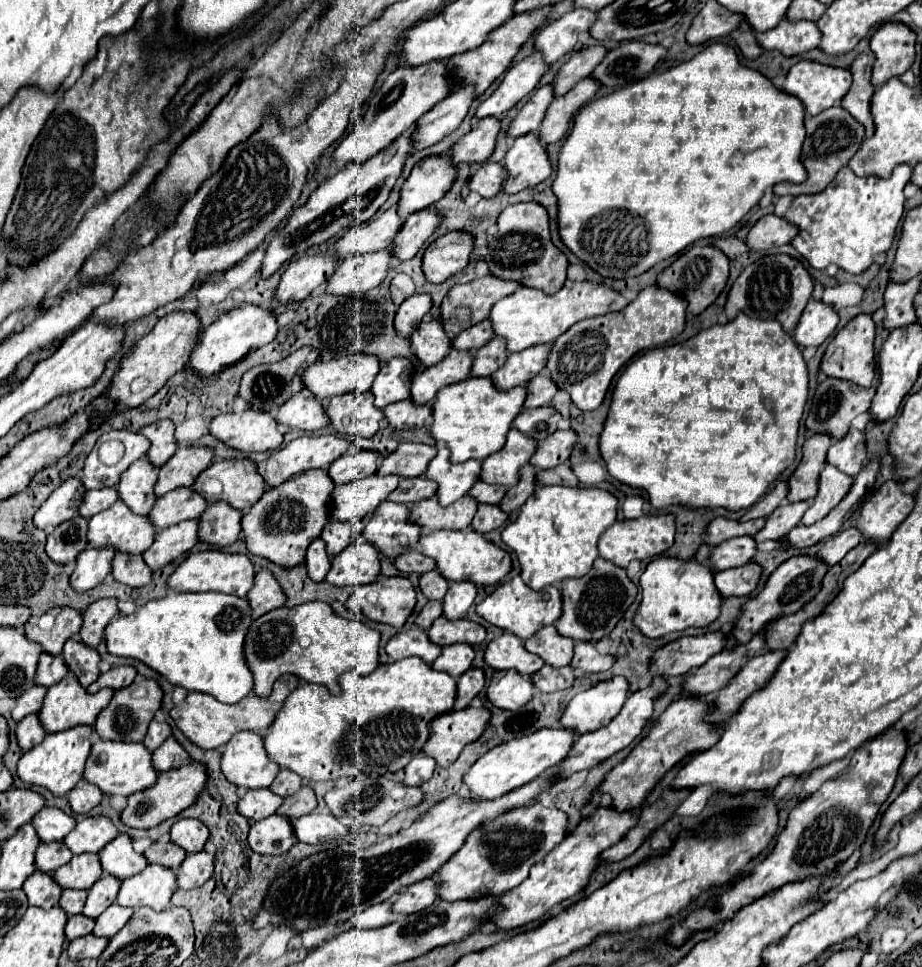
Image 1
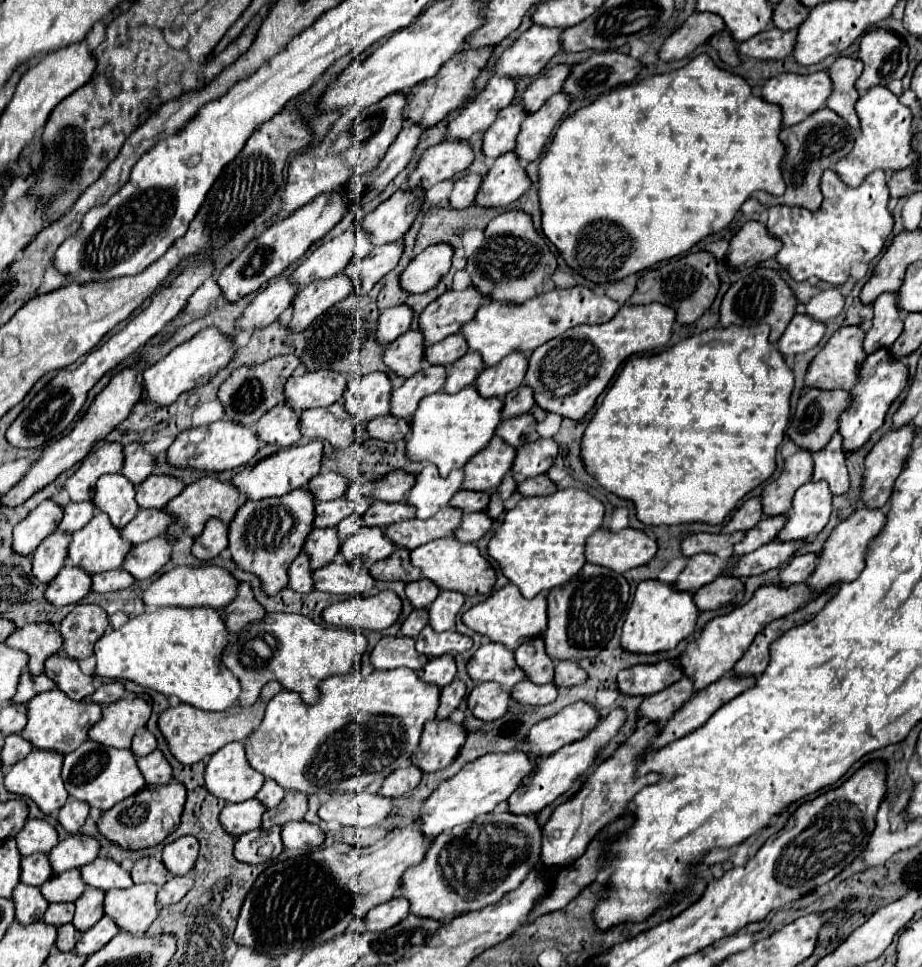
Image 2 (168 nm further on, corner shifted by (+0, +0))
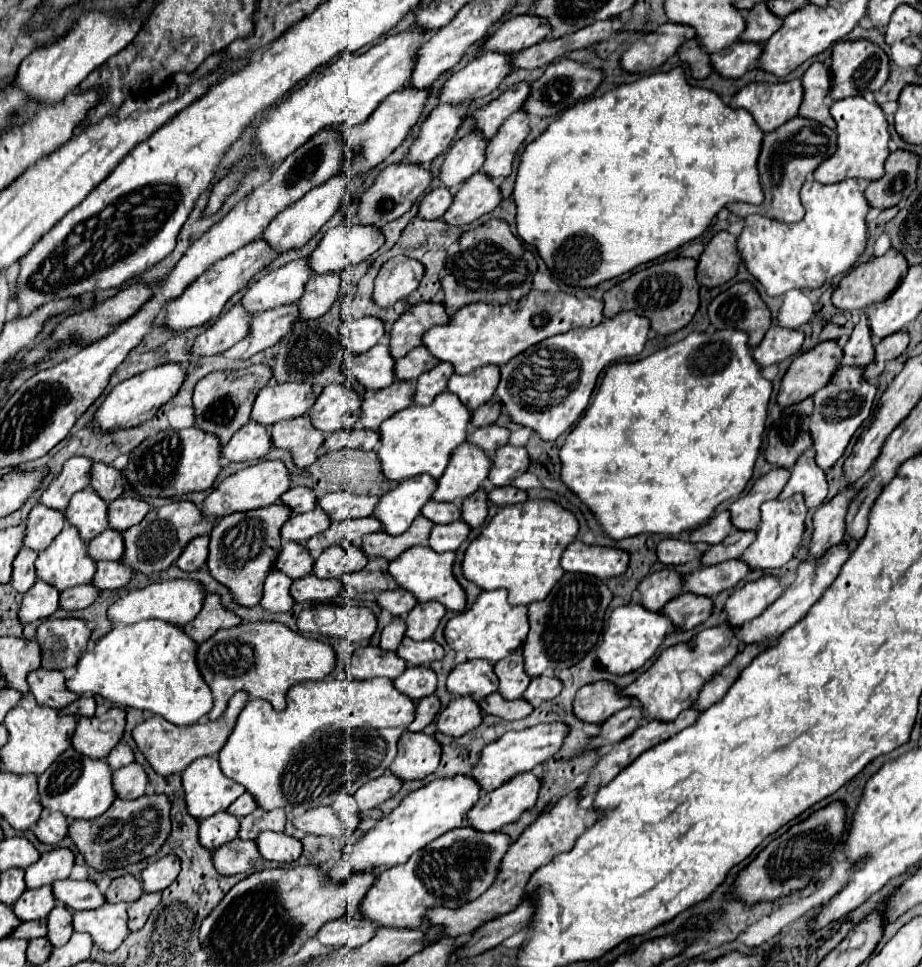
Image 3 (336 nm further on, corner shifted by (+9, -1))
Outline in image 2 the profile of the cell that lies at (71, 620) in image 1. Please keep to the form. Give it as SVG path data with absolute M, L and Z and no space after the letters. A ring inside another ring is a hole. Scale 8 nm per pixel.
M27 623L11 633L7 645L25 651L29 655L29 671L39 675L45 659L63 647L63 635L51 623Z

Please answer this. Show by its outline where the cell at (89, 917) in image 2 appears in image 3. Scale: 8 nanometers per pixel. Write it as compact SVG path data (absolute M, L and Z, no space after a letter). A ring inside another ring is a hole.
M54 906L52 912L46 916L46 940L56 948L56 946L64 946L70 940L70 918L72 914L68 910L62 910L62 906Z

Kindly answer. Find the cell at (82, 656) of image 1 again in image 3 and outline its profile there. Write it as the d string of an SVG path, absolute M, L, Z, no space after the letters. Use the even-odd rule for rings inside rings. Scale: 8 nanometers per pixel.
M34 670L28 674L28 684L30 684L30 692L34 694L36 702L40 706L48 706L54 710L60 710L64 706L68 706L70 702L78 700L78 694L70 694L70 690L66 690L66 678L62 672L58 670Z

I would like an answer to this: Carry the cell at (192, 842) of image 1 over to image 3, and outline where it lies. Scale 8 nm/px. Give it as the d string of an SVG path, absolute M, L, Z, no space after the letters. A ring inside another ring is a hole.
M174 854L160 858L154 864L148 864L140 874L144 894L166 890L176 880L178 870L180 870L180 866L178 866L178 858L174 858Z

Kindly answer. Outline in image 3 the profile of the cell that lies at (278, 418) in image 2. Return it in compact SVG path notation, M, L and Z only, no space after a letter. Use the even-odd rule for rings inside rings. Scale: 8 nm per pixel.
M248 422L230 438L228 444L222 446L222 458L228 462L250 462L264 458L270 448L270 434L266 426Z

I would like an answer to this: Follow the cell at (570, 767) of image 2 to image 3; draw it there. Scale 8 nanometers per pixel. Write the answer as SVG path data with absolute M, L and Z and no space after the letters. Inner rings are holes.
M520 774L494 792L482 794L480 800L466 812L464 826L478 832L496 832L502 826L516 822L524 810L536 804L540 780L532 774Z

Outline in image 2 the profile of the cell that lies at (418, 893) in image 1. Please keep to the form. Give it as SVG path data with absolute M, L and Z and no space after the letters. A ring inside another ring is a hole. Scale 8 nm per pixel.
M395 897L387 903L377 905L377 909L371 909L367 913L367 931L387 931L395 927L399 921L403 921L409 915L409 901L405 897Z

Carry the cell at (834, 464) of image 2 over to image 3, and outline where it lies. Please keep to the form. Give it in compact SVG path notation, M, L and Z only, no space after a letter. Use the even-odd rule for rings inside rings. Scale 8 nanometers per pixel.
M806 450L796 464L790 470L790 480L780 492L780 500L790 498L792 494L804 494L806 506L808 508L818 508L824 498L826 498L828 486L826 486L826 476L818 466L814 466L814 450Z

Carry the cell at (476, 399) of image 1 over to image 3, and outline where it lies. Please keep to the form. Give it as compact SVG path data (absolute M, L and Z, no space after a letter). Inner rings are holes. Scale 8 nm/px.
M440 392L430 406L408 406L398 414L390 416L378 428L380 448L376 450L382 474L394 482L428 474L440 478L454 446L466 442L466 430L470 426L470 410L462 406L456 394Z

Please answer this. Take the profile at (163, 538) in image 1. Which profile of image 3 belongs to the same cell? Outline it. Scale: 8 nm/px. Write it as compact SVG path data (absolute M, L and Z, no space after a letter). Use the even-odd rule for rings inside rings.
M98 562L96 574L90 584L96 586L100 592L116 590L116 588L126 586L132 576L134 574L130 574L130 570L126 570L126 566L122 566L122 562Z

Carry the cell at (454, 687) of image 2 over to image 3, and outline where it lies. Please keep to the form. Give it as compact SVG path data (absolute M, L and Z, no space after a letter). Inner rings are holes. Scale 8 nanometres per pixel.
M426 696L426 698L418 700L416 712L414 712L414 722L408 726L408 730L420 732L422 728L426 728L436 718L438 712L440 712L440 700L436 696Z

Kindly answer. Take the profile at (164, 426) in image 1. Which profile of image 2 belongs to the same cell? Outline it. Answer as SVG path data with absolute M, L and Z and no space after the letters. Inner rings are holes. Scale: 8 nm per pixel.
M133 441L129 445L125 445L125 465L123 465L123 475L139 485L141 481L145 481L157 467L157 459L155 455L145 451L145 445L139 441Z

